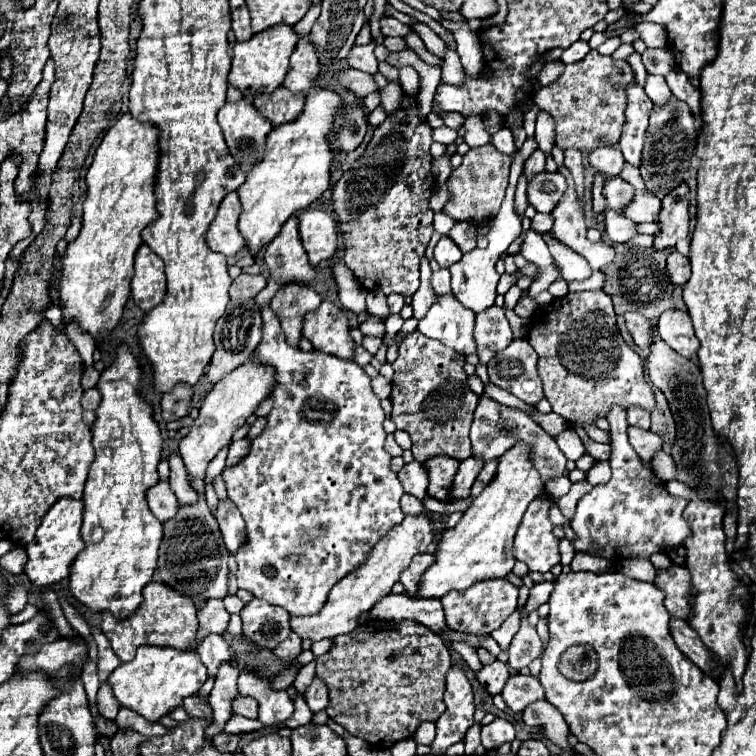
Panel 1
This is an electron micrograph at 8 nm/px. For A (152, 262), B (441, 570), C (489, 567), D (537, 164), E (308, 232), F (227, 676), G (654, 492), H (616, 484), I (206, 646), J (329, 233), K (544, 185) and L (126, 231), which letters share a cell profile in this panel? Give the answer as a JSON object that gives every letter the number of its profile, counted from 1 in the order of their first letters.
{"A":1,"B":2,"C":2,"D":3,"E":4,"F":5,"G":6,"H":6,"I":7,"J":4,"K":8,"L":9}

